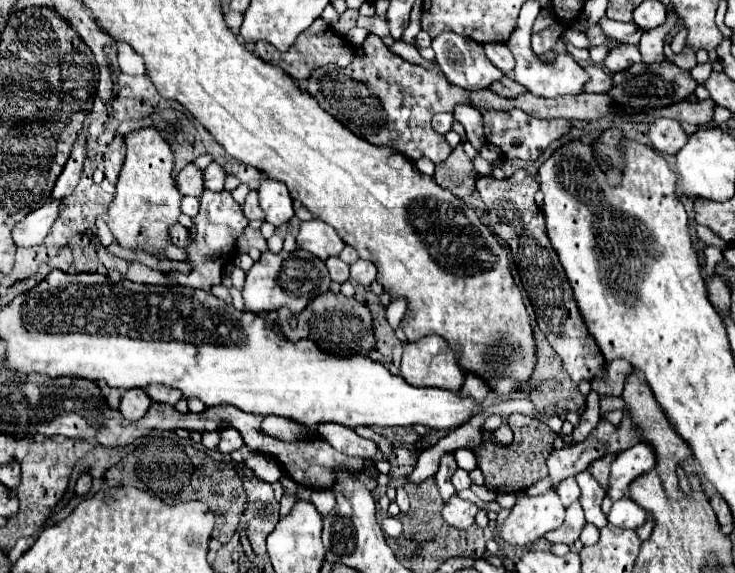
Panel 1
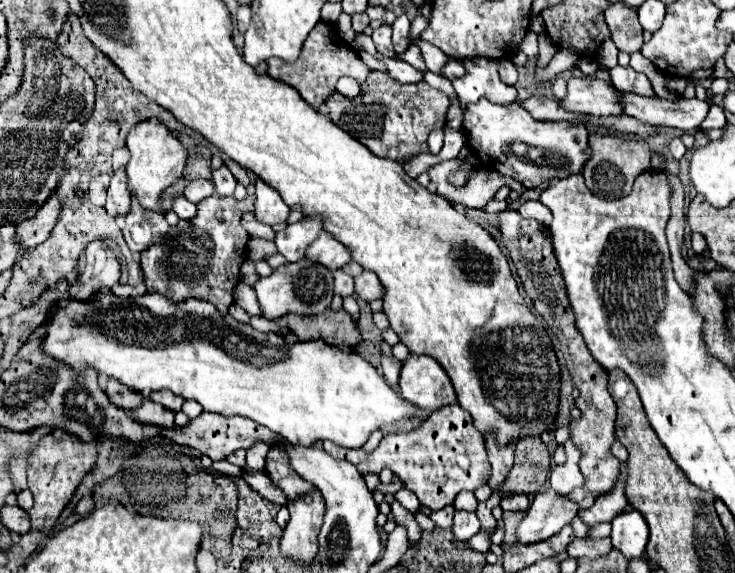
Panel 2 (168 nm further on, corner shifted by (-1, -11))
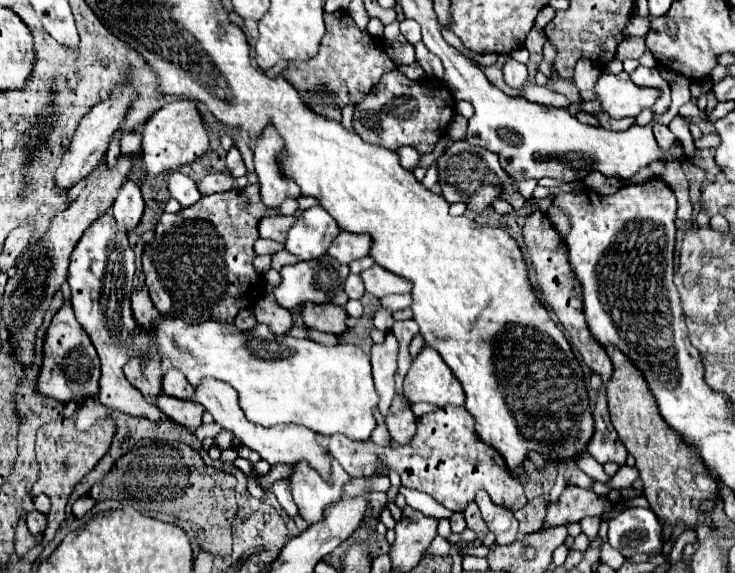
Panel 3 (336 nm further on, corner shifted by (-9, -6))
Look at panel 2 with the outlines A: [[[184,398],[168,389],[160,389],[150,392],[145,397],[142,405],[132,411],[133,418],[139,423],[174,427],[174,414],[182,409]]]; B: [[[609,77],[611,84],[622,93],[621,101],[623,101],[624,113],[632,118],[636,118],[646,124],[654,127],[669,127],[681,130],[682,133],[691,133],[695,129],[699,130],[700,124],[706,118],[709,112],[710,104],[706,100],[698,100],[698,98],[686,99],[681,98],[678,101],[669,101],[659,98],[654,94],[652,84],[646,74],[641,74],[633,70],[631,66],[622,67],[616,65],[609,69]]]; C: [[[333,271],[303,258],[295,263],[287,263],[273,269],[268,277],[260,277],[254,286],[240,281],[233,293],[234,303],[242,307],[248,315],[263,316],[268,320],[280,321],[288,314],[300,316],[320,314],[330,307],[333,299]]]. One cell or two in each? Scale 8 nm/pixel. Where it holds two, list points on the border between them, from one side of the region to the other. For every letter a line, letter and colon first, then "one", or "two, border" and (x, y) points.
A: two, border (149, 396), (161, 405), (174, 413)
B: two, border (622, 93), (630, 92), (632, 94), (656, 96)
C: two, border (253, 286), (257, 301), (262, 315)

